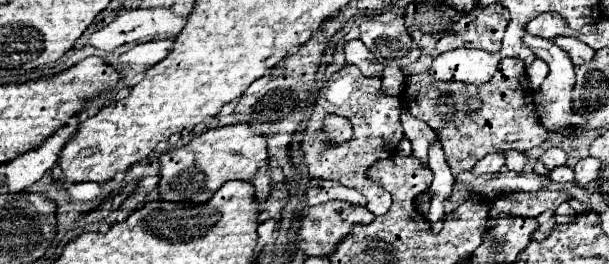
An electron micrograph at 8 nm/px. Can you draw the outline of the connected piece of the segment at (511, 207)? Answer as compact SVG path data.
M544 191L538 195L516 193L516 197L506 197L506 199L494 201L490 205L490 217L498 217L502 213L522 215L522 217L538 217L544 211L554 211L556 205L560 205L568 199L570 199L568 193L554 193L554 191Z

